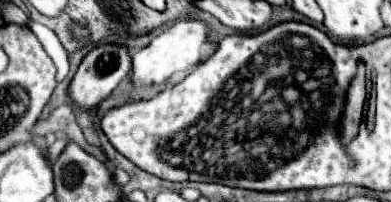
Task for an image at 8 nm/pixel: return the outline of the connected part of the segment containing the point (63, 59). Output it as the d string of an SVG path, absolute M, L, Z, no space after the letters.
M29 20L29 28L35 33L45 51L51 57L57 70L57 85L63 81L70 70L69 56L58 37L46 26Z

